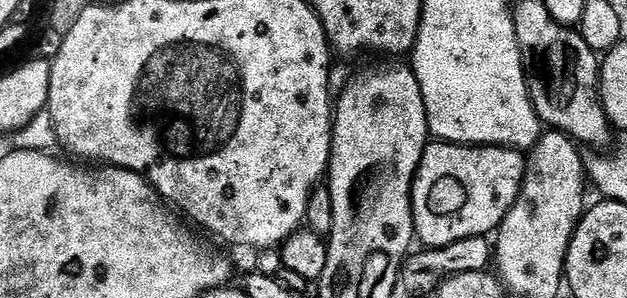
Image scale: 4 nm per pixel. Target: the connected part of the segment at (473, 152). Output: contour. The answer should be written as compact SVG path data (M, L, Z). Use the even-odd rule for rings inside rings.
M429 143L420 169L416 171L416 181L412 184L412 217L416 223L419 243L424 243L428 248L448 248L459 240L472 240L487 232L495 233L519 197L525 161L525 157L514 148Z

